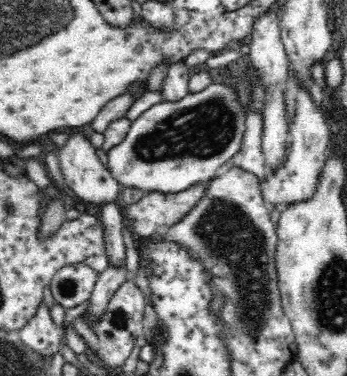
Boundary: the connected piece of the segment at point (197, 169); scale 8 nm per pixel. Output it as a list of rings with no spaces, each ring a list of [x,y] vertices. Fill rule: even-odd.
[[[211,84],[200,93],[187,94],[179,101],[163,101],[153,105],[132,121],[120,143],[107,150],[107,170],[110,175],[120,184],[123,192],[135,188],[144,194],[153,191],[177,194],[200,182],[213,180],[241,147],[248,107],[244,99],[239,100],[239,94],[235,87]]]

